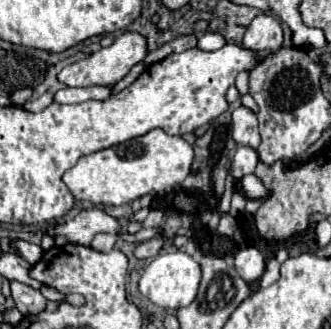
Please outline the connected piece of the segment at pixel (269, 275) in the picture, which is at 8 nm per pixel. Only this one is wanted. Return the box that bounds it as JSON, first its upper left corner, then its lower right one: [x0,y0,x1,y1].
[259,259,279,287]

